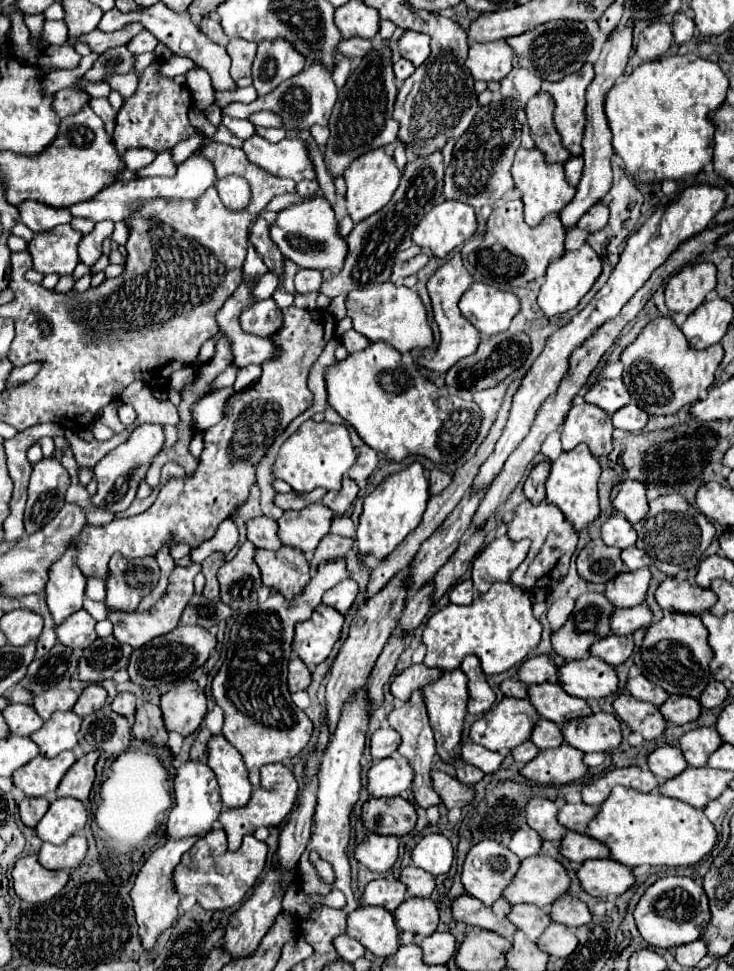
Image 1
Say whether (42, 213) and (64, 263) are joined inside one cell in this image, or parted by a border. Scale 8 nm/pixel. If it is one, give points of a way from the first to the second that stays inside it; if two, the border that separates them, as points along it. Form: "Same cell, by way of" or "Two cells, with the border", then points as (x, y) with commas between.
Two cells, with the border (35, 233), (46, 233), (50, 230), (56, 229), (56, 226), (61, 226), (70, 223)

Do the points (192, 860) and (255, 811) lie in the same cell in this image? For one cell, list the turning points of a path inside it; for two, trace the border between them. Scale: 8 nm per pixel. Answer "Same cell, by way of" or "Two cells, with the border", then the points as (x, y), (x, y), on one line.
Two cells, with the border (218, 825), (225, 830), (225, 833), (227, 834), (227, 845), (231, 851), (236, 851), (242, 845), (242, 840), (244, 836), (253, 834)

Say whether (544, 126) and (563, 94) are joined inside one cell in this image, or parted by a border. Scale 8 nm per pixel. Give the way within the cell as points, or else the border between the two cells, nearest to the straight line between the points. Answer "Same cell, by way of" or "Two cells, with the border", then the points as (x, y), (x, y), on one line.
Two cells, with the border (541, 91), (552, 95), (555, 102), (553, 121), (557, 133), (560, 134), (565, 149), (568, 149), (569, 153), (572, 154)

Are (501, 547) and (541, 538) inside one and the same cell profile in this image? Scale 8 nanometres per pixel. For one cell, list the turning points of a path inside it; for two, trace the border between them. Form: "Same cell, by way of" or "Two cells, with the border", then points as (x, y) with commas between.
Two cells, with the border (507, 535), (515, 541), (523, 539), (531, 541), (526, 559), (518, 566), (515, 572), (512, 572), (510, 581)

